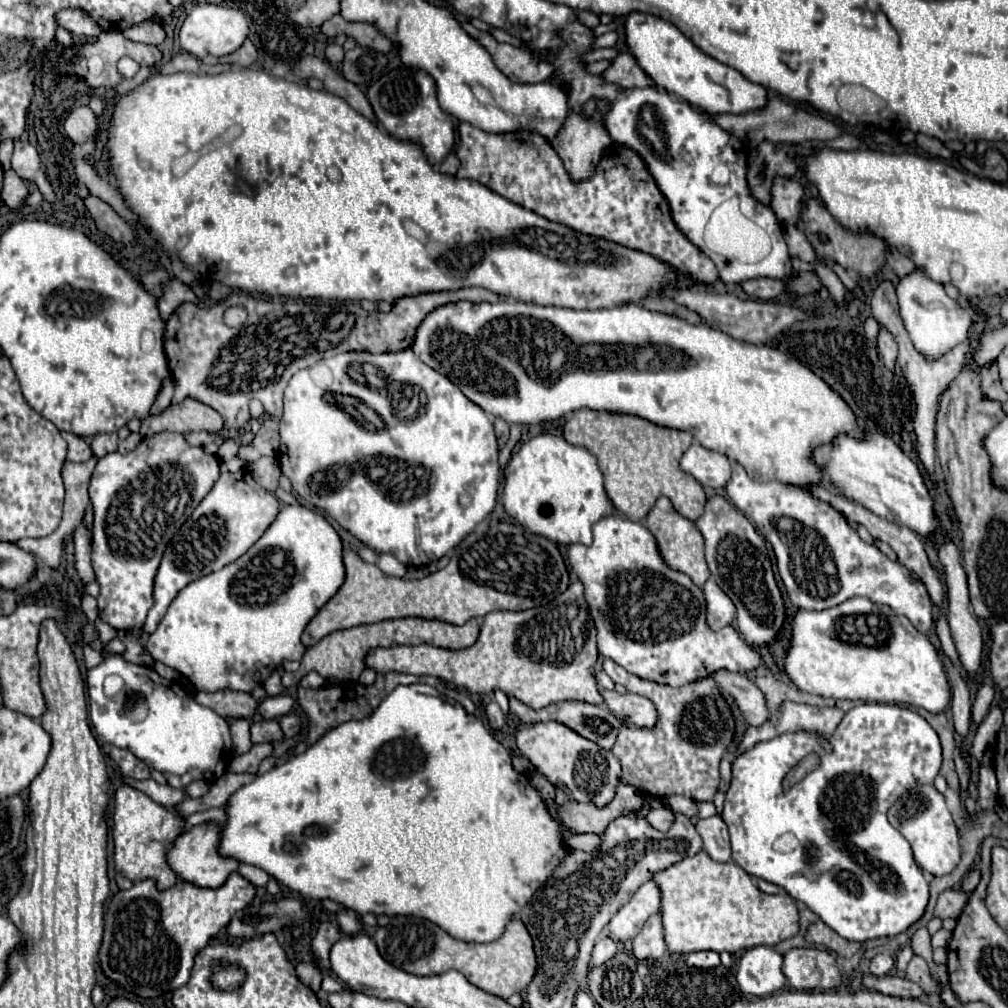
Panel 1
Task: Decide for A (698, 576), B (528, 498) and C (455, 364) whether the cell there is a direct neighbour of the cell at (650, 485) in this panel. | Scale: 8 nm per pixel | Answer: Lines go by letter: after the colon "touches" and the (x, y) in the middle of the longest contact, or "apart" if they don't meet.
A: touches (672, 508)
B: touches (597, 465)
C: touches (636, 416)

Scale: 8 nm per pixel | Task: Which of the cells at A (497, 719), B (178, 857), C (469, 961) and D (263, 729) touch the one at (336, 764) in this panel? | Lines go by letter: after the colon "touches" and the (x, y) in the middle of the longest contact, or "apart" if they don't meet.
A: touches (488, 727)
B: touches (218, 847)
C: touches (450, 934)
D: apart

